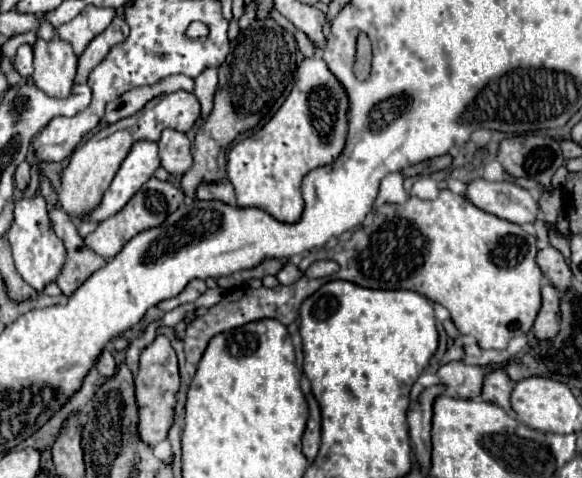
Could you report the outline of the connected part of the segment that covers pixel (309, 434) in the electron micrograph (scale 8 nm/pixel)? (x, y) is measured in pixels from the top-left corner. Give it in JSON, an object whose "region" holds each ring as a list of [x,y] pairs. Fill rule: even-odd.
{"region":[[[309,394],[309,420],[307,420],[307,428],[303,434],[303,454],[309,462],[315,460],[317,452],[319,452],[319,442],[321,442],[321,414],[319,414],[319,406],[315,402],[315,398]]]}

